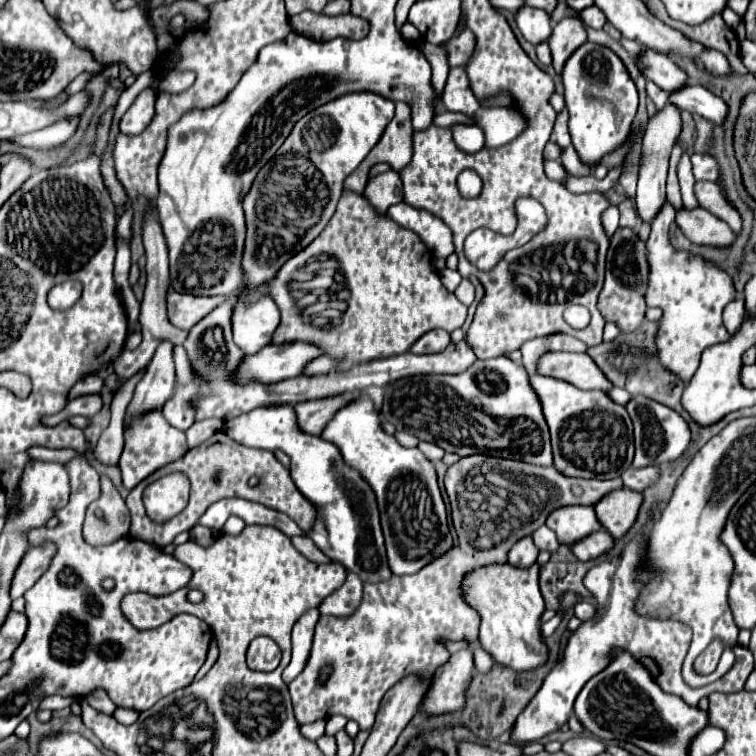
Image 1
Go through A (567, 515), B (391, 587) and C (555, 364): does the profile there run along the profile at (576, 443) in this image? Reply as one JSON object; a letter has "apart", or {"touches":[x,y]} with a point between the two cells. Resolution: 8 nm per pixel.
{"A":"apart","B":{"touches":[595,478]},"C":{"touches":[572,383]}}

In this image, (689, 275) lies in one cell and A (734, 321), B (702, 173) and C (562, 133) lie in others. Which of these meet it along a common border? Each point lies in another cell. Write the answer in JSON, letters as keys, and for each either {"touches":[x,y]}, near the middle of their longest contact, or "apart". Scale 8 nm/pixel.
{"A":{"touches":[722,318]},"B":"apart","C":"apart"}

